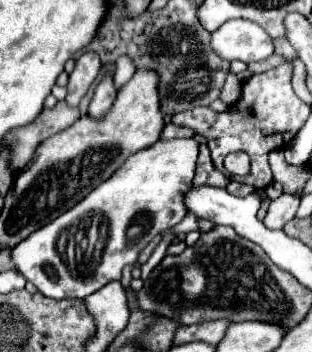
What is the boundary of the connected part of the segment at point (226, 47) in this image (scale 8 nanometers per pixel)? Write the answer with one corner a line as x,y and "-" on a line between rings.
228,20
210,34
210,48
222,60
262,62
274,54
272,38
250,20

